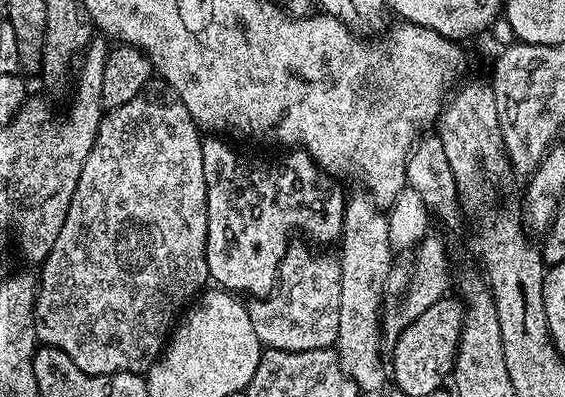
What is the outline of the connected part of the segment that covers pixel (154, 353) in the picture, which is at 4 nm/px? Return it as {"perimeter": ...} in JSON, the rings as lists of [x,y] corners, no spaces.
{"perimeter":[[[166,83],[157,85],[154,86],[155,93],[148,92],[146,95],[129,99],[129,103],[110,110],[104,116],[101,127],[97,131],[97,139],[93,143],[93,151],[89,151],[89,159],[85,159],[81,167],[81,179],[77,179],[77,191],[73,191],[73,203],[69,203],[69,215],[65,215],[61,235],[57,235],[57,243],[53,243],[53,251],[49,251],[49,255],[37,273],[35,319],[38,340],[42,344],[52,345],[65,351],[65,355],[69,355],[69,359],[73,359],[73,363],[77,363],[81,371],[93,375],[107,377],[111,373],[146,374],[153,362],[159,358],[163,346],[167,344],[167,338],[181,310],[209,281],[207,276],[207,188],[203,162],[203,137],[189,115],[185,103],[181,103],[177,91],[173,91],[173,87]]]}

